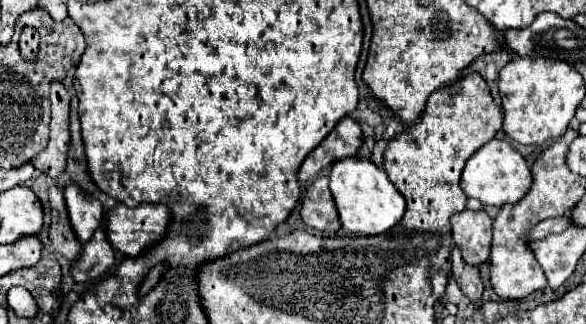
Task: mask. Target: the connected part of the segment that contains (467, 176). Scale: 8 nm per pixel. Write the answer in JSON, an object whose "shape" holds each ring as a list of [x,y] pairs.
{"shape":[[[493,139],[487,145],[483,145],[479,151],[475,151],[469,161],[463,167],[461,173],[461,187],[467,197],[479,199],[483,205],[505,205],[505,203],[517,203],[525,197],[525,193],[531,187],[531,171],[527,167],[527,161],[521,157],[519,151],[515,151],[507,141]]]}

